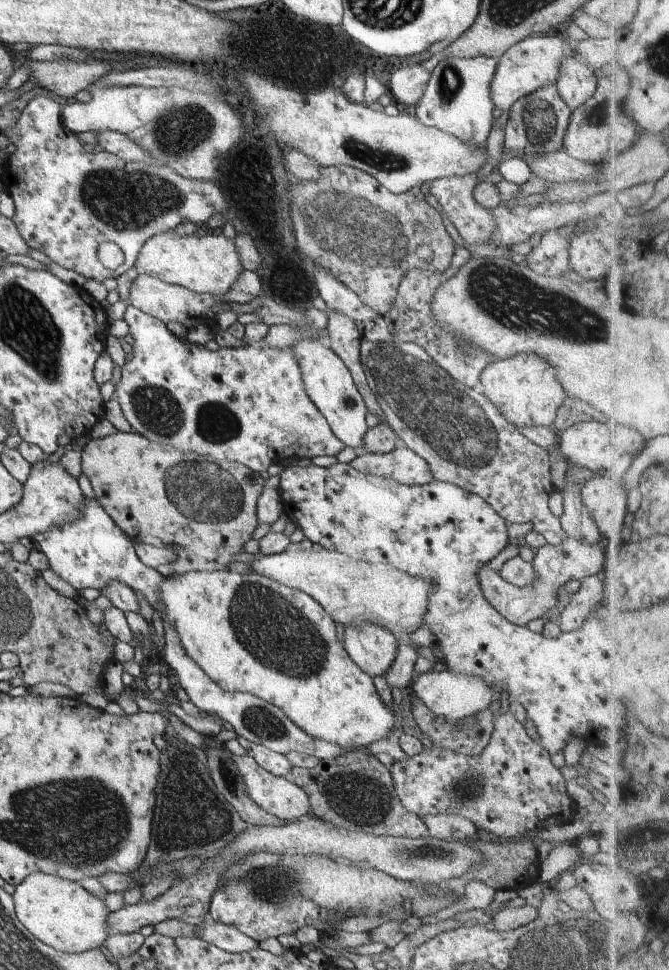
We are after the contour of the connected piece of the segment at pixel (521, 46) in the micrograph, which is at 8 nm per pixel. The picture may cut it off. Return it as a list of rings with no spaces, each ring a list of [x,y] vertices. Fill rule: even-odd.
[[[537,34],[517,42],[500,57],[497,62],[492,82],[490,82],[490,98],[495,108],[502,112],[509,110],[516,100],[533,93],[534,90],[555,84],[558,80],[560,62],[568,56],[576,55],[561,34]]]

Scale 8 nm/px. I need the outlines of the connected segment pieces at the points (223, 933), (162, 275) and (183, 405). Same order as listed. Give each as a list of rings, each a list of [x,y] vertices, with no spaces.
[[[218,921],[200,924],[200,928],[196,930],[196,936],[229,953],[246,952],[259,944],[253,938],[242,934],[236,927]]]
[[[175,229],[156,234],[144,242],[135,262],[138,274],[155,276],[168,284],[183,286],[195,293],[226,294],[242,272],[236,240],[226,238],[220,231],[206,236],[196,233],[182,236]]]
[[[127,306],[124,314],[124,320],[130,326],[130,334],[134,338],[132,360],[127,361],[121,367],[120,382],[115,385],[114,396],[120,403],[124,418],[128,420],[133,430],[145,436],[148,440],[158,443],[162,446],[171,446],[174,450],[179,450],[187,453],[201,454],[203,457],[211,457],[212,460],[237,462],[240,465],[247,466],[254,472],[262,472],[266,470],[270,464],[283,464],[287,460],[299,460],[302,458],[315,458],[318,456],[335,456],[339,454],[345,447],[345,444],[332,432],[326,417],[314,406],[310,397],[306,394],[304,382],[302,382],[302,374],[300,374],[300,364],[294,356],[294,352],[290,347],[274,348],[268,346],[266,340],[245,340],[242,346],[235,347],[220,347],[219,350],[206,350],[203,346],[194,345],[190,341],[184,342],[179,340],[178,336],[168,331],[168,328],[161,320],[142,312],[135,306]]]

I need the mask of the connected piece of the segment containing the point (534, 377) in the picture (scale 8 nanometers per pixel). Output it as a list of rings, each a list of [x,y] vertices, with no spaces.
[[[518,354],[492,366],[479,375],[479,391],[498,408],[500,414],[515,427],[539,426],[553,428],[557,412],[567,393],[556,378],[556,370],[536,354]]]

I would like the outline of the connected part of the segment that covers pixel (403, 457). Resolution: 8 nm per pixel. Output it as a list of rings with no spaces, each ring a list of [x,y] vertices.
[[[404,446],[384,454],[359,452],[350,466],[362,474],[391,478],[403,485],[424,485],[434,479],[428,462]]]

